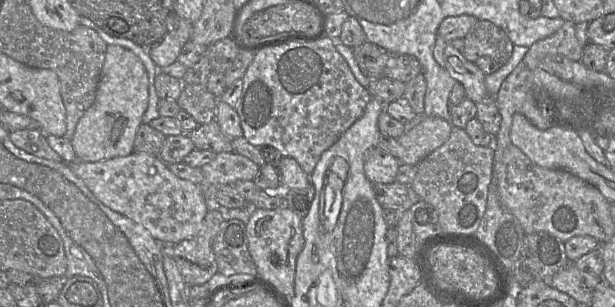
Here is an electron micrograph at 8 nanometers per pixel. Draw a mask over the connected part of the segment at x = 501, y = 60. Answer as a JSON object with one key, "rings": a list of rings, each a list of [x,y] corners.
{"rings":[[[478,19],[464,37],[462,54],[471,62],[489,56],[503,66],[510,59],[513,47],[503,29],[488,20]]]}

